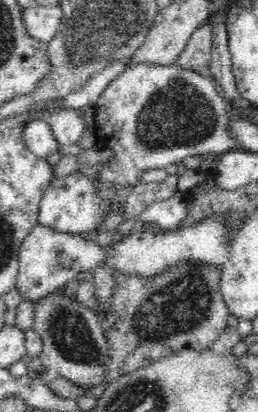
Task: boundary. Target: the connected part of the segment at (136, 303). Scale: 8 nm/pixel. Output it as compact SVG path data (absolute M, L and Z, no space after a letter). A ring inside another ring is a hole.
M177 263L169 267L161 274L149 277L113 273L116 284L113 296L98 312L105 336L111 350L109 350L109 362L107 362L107 374L101 384L105 385L118 379L124 374L136 371L141 367L151 364L151 360L161 359L167 354L192 348L193 350L205 350L212 348L222 331L227 326L227 303L223 300L220 289L219 267L205 265L205 263Z

